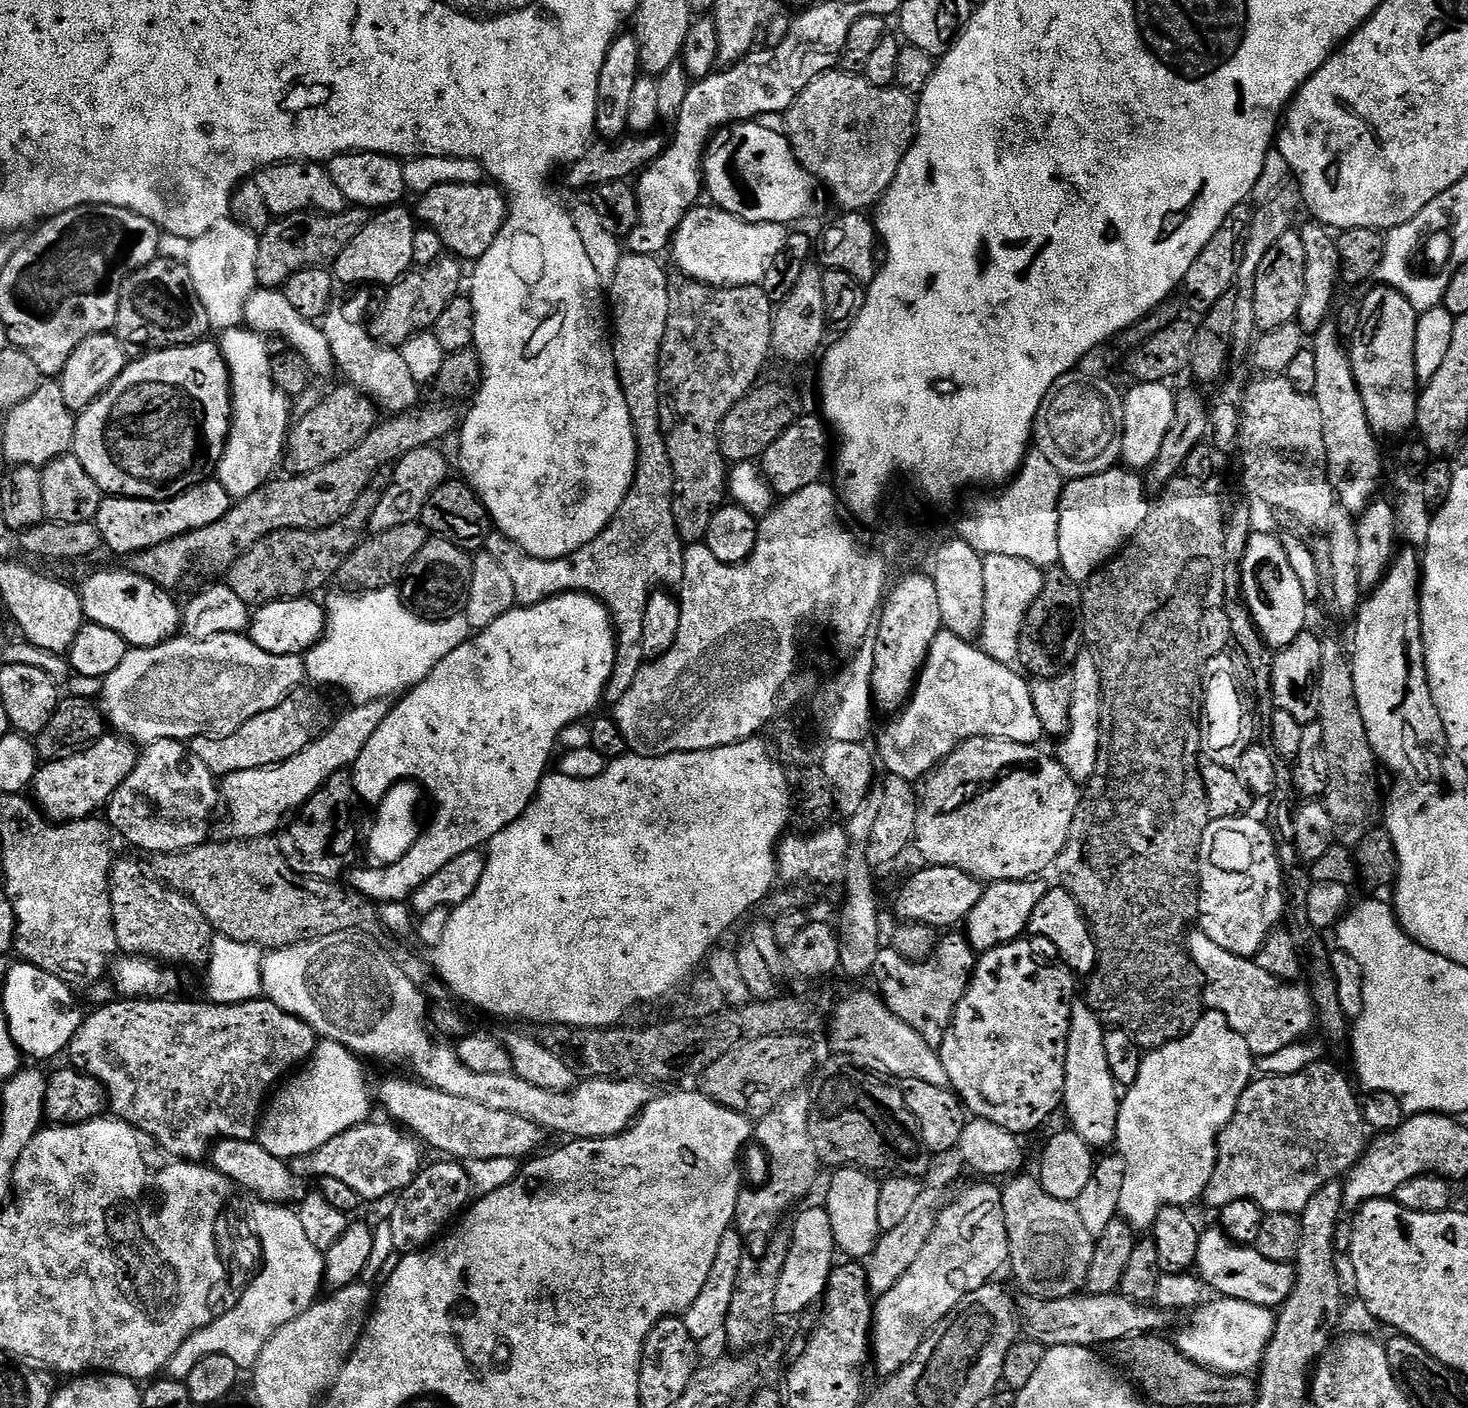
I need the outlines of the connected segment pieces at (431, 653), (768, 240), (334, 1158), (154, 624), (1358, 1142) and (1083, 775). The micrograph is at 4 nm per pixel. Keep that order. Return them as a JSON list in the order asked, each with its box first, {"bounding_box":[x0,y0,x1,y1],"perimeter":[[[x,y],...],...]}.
[{"bounding_box":[303,587,469,705],"perimeter":[[[395,587],[361,591],[360,596],[347,596],[340,592],[326,603],[326,627],[315,646],[303,657],[304,671],[313,685],[333,684],[352,699],[353,705],[369,704],[375,700],[399,697],[421,684],[427,676],[458,646],[469,639],[468,620],[462,614],[447,618],[425,618],[406,603]]]},{"bounding_box":[670,206,789,288],"perimeter":[[[697,206],[688,212],[672,237],[670,253],[680,267],[677,269],[691,280],[713,288],[737,288],[763,282],[766,270],[770,270],[789,238],[789,229],[783,224],[746,222],[715,206],[707,207]]]},{"bounding_box":[290,1122,422,1202],"perimeter":[[[365,1122],[354,1126],[334,1138],[330,1138],[330,1142],[326,1142],[326,1146],[318,1146],[318,1150],[314,1150],[310,1154],[293,1158],[290,1161],[293,1177],[300,1178],[300,1176],[308,1175],[313,1176],[313,1178],[338,1178],[338,1182],[346,1182],[346,1186],[350,1186],[350,1190],[354,1190],[354,1194],[358,1194],[361,1201],[364,1202],[384,1200],[387,1196],[389,1198],[395,1197],[406,1186],[410,1186],[410,1182],[420,1171],[422,1144],[417,1137],[409,1134],[403,1127],[397,1126],[395,1123],[372,1123]]]},{"bounding_box":[78,568,182,648],"perimeter":[[[114,568],[109,572],[96,572],[93,576],[88,576],[84,580],[84,585],[79,585],[78,591],[80,593],[80,601],[84,607],[84,619],[89,624],[97,624],[98,626],[106,626],[106,630],[114,630],[114,634],[122,634],[124,641],[128,643],[132,648],[153,648],[159,644],[165,644],[167,640],[173,639],[181,631],[182,628],[182,608],[181,605],[176,605],[176,600],[171,591],[167,588],[160,588],[153,580],[148,580],[144,576],[139,576],[137,572],[131,570],[125,570],[122,572]]]},{"bounding_box":[1202,1062,1370,1216],"perimeter":[[[1323,1062],[1314,1063],[1310,1065],[1309,1068],[1303,1068],[1298,1074],[1286,1074],[1285,1076],[1264,1074],[1259,1078],[1253,1079],[1248,1089],[1240,1096],[1234,1118],[1230,1118],[1230,1122],[1222,1130],[1220,1140],[1216,1144],[1216,1165],[1214,1166],[1214,1174],[1210,1178],[1210,1182],[1204,1191],[1202,1197],[1203,1203],[1208,1203],[1213,1210],[1219,1210],[1230,1206],[1230,1202],[1249,1200],[1257,1204],[1265,1214],[1273,1212],[1274,1214],[1290,1214],[1294,1216],[1306,1210],[1306,1205],[1310,1203],[1310,1198],[1314,1198],[1314,1194],[1318,1194],[1318,1190],[1322,1190],[1322,1186],[1326,1186],[1331,1180],[1340,1180],[1341,1177],[1352,1171],[1354,1165],[1356,1165],[1356,1163],[1360,1161],[1361,1156],[1364,1155],[1370,1136],[1366,1131],[1364,1110],[1358,1096],[1356,1100],[1357,1089],[1354,1087],[1353,1081],[1351,1079],[1348,1081],[1347,1078],[1335,1068],[1335,1063],[1329,1063],[1330,1064],[1323,1064]]]},{"bounding_box":[1054,651,1100,786],"perimeter":[[[1091,651],[1075,653],[1070,675],[1072,675],[1072,700],[1067,701],[1068,731],[1062,737],[1061,746],[1054,752],[1055,759],[1068,771],[1068,777],[1078,786],[1087,785],[1096,773],[1098,750],[1100,749],[1100,675]]]}]

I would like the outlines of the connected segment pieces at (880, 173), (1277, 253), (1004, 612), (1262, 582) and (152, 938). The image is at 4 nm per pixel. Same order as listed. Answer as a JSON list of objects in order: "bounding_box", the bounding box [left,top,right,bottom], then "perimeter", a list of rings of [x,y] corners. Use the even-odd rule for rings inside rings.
[{"bounding_box":[786,70,917,210],"perimeter":[[[833,70],[814,78],[814,82],[810,82],[810,86],[800,95],[798,104],[799,106],[791,109],[792,129],[787,129],[786,135],[797,153],[803,156],[804,152],[803,159],[808,171],[818,178],[823,187],[825,184],[832,191],[832,196],[841,204],[841,209],[868,210],[868,207],[871,209],[879,205],[898,174],[902,158],[917,137],[917,97],[895,86],[874,86],[860,74]]]},{"bounding_box":[1254,230,1306,333],"perimeter":[[[1293,230],[1282,234],[1282,238],[1278,238],[1278,242],[1266,250],[1266,258],[1262,258],[1262,266],[1258,266],[1258,278],[1254,278],[1257,329],[1265,333],[1293,323],[1298,306],[1302,306],[1302,294],[1306,294],[1306,250],[1302,246],[1299,231]]]},{"bounding_box":[978,557,1045,666],"perimeter":[[[984,557],[986,602],[980,623],[978,647],[994,662],[1012,666],[1019,661],[1020,632],[1024,628],[1024,619],[1030,606],[1042,594],[1045,579],[1045,573],[1037,564],[1031,564],[1022,558]]]},{"bounding_box":[1240,532,1310,650],"perimeter":[[[1258,532],[1250,536],[1244,560],[1240,563],[1241,590],[1244,604],[1264,643],[1269,649],[1279,650],[1305,631],[1304,619],[1308,616],[1310,601],[1302,594],[1302,585],[1294,570],[1290,570],[1290,562],[1286,562],[1283,543]]]},{"bounding_box":[108,860,214,966],"perimeter":[[[119,860],[111,865],[108,873],[108,893],[117,949],[129,956],[147,956],[149,960],[167,962],[172,966],[180,966],[183,960],[188,964],[203,965],[209,955],[214,933],[199,906],[190,902],[190,898],[186,898],[182,893],[172,891],[149,875],[145,865],[143,868],[136,860]]]}]

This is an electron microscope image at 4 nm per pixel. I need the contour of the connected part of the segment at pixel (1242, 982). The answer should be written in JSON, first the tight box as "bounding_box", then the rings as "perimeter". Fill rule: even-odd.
{"bounding_box":[1186,930,1317,1057],"perimeter":[[[1199,930],[1189,931],[1186,943],[1204,982],[1205,1005],[1213,1012],[1226,1014],[1226,1022],[1246,1038],[1246,1046],[1250,1046],[1253,1057],[1278,1054],[1278,1050],[1303,1041],[1307,1037],[1304,1035],[1317,1027],[1316,1008],[1303,983],[1279,980],[1274,974],[1266,974],[1255,959],[1222,950],[1218,942],[1210,942]]]}

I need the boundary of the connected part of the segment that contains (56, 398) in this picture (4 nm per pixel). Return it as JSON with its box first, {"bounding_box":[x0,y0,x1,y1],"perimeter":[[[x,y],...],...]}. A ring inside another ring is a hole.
{"bounding_box":[4,379,76,469],"perimeter":[[[45,379],[22,402],[22,406],[12,408],[7,413],[4,424],[4,456],[9,465],[21,468],[43,469],[45,464],[54,462],[59,456],[67,456],[72,452],[72,443],[76,433],[76,416],[66,406],[66,398],[62,398],[62,386],[55,379]]]}

